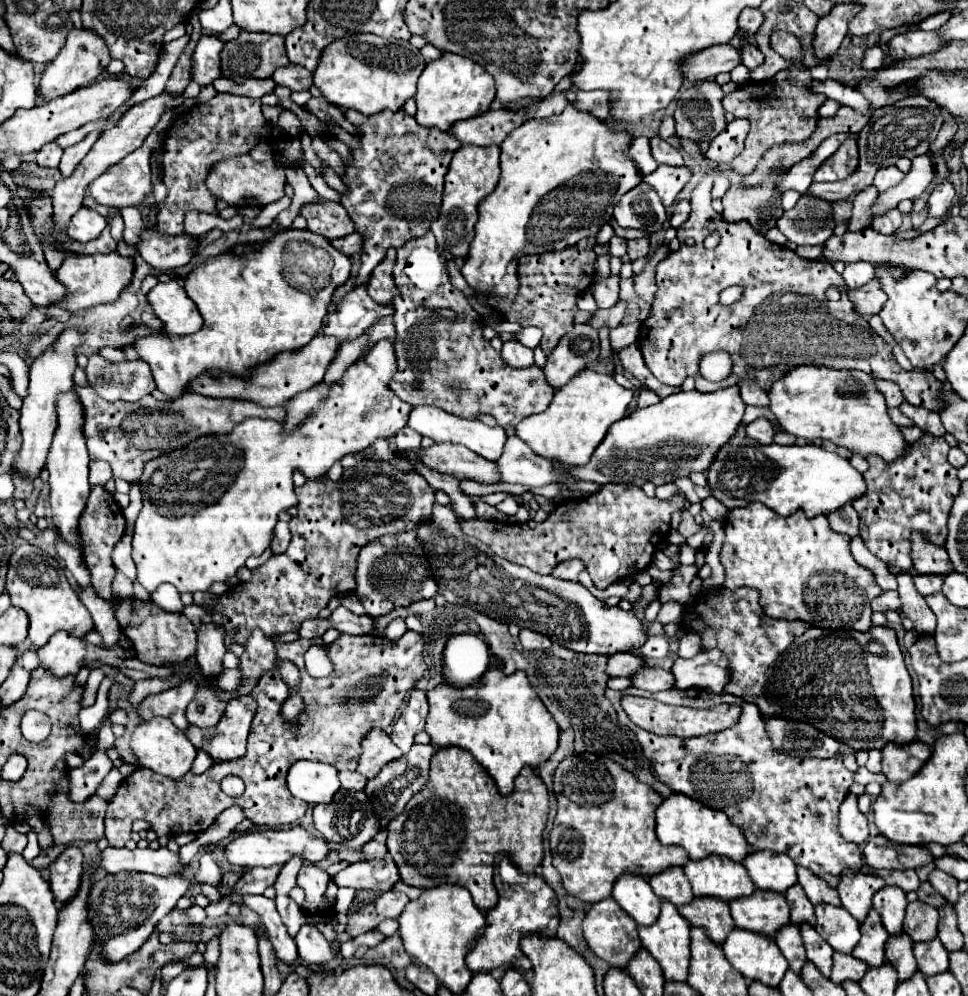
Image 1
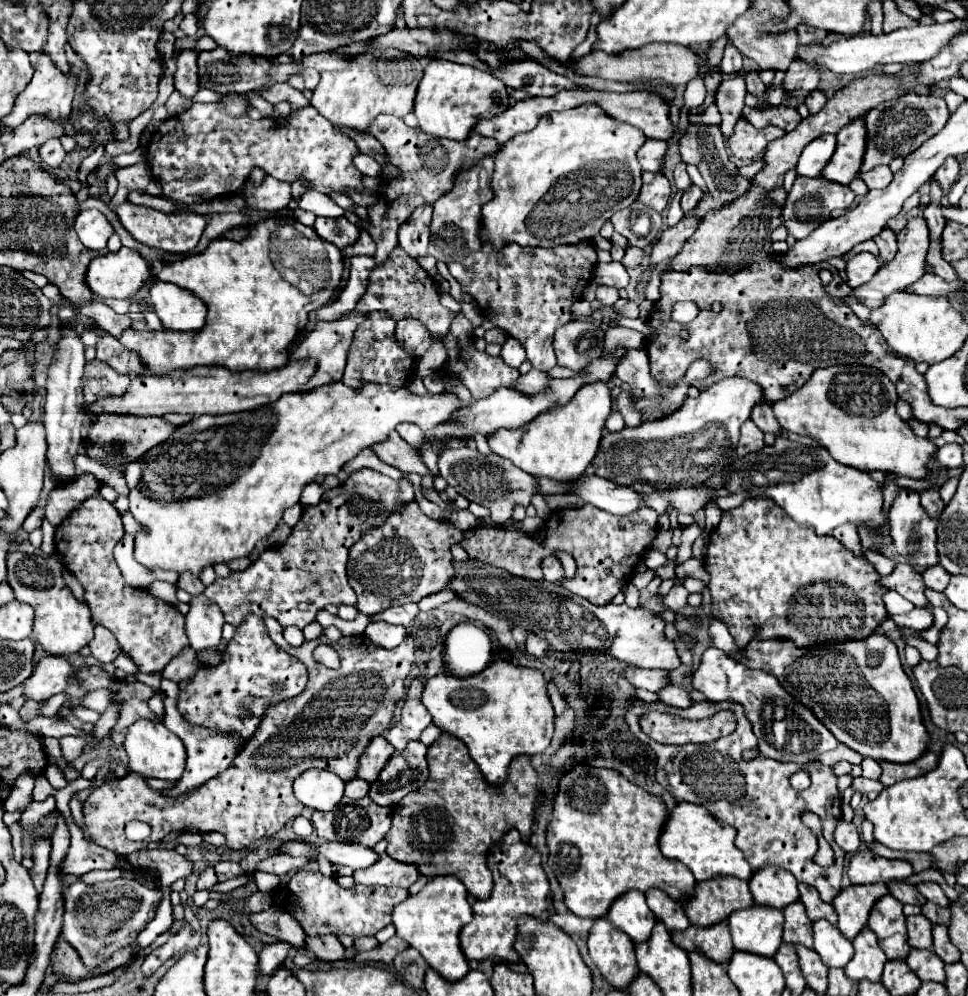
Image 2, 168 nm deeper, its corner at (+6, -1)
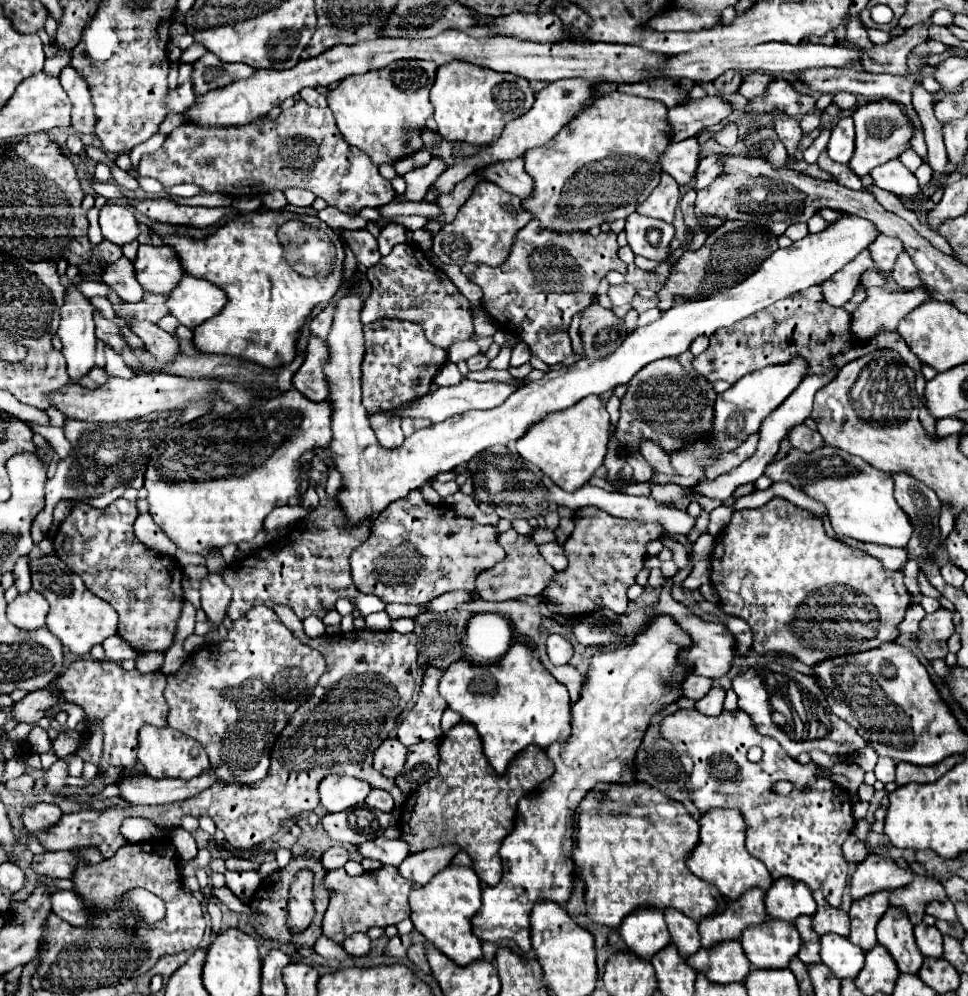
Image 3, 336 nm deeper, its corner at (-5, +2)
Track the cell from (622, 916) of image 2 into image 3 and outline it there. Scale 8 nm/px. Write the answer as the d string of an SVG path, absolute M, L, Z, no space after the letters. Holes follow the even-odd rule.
M642 910L626 916L626 922L620 926L620 936L626 942L628 950L642 960L650 960L654 952L660 952L670 944L670 934L660 910Z

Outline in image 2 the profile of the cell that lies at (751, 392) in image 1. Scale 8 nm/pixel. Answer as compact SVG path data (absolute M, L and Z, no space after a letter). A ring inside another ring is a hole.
M759 403L759 405L755 405L753 411L751 411L751 419L753 419L753 423L755 423L761 431L765 431L765 433L767 433L767 431L773 433L773 435L781 433L781 427L779 427L779 423L777 423L777 419L775 419L769 403Z

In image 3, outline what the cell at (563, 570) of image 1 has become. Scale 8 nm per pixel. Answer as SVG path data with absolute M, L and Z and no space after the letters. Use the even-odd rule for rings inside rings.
M546 542L546 544L540 544L538 550L542 552L542 556L548 560L548 564L554 568L554 570L564 570L568 566L568 560L564 556L564 548L556 542Z

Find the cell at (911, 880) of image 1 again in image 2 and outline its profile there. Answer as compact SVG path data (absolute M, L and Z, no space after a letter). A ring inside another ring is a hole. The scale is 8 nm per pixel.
M895 881L895 883L887 883L889 893L899 899L901 903L913 903L913 905L923 905L925 899L917 893L915 885L907 885L905 881Z

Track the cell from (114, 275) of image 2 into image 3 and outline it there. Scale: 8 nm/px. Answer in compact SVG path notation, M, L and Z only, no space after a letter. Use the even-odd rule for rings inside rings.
M148 244L138 248L134 270L138 282L148 292L172 292L186 274L178 254L172 248Z

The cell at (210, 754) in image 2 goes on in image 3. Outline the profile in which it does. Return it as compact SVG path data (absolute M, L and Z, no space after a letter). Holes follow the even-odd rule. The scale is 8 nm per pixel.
M212 768L192 780L174 780L174 778L164 778L164 780L154 780L150 776L140 776L140 778L120 778L116 784L120 788L120 798L130 802L130 804L172 804L178 800L188 800L198 796L202 790L210 788L214 784L216 776Z

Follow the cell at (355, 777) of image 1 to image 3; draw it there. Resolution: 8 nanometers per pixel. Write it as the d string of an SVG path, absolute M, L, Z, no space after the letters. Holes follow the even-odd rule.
M374 788L374 790L370 792L370 796L366 798L366 804L368 804L370 808L382 810L382 812L392 812L392 808L394 808L392 796L390 796L388 792L384 792L384 790L378 790L378 788Z

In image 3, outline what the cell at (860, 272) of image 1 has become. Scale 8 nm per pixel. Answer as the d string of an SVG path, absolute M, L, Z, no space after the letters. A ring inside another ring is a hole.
M878 234L878 238L874 240L874 244L870 244L868 250L872 252L872 258L874 258L876 266L882 272L890 272L894 262L896 262L896 256L900 256L904 252L904 244L898 238Z

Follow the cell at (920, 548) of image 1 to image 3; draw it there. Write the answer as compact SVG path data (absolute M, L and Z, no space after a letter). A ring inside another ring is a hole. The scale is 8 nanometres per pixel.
M898 472L894 478L894 498L900 508L910 516L914 524L914 534L906 546L912 558L928 558L938 548L938 516L940 516L940 500L938 496L914 476Z

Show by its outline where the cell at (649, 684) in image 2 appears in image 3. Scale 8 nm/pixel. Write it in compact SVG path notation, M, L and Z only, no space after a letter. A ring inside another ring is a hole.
M696 674L686 676L686 680L680 684L680 690L684 692L684 696L692 698L694 702L700 700L702 696L706 696L706 692L710 688L712 688L712 680L704 678L704 676L696 676Z

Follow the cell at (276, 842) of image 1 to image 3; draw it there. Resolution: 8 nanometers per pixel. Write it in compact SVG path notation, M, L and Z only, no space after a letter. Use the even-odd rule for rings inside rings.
M374 838L374 840L368 840L360 846L356 846L360 850L360 854L364 858L372 858L372 860L380 860L382 864L392 864L392 866L398 866L402 864L402 860L406 856L410 856L410 846L402 840L402 838L396 838L396 840L388 840L388 838Z

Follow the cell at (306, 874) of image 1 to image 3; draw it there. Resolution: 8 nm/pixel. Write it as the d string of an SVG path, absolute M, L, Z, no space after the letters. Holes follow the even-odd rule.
M382 866L376 872L366 872L362 876L350 878L344 868L330 870L324 878L326 886L334 890L334 896L330 898L328 910L324 914L322 922L322 934L334 942L342 942L346 936L352 936L354 932L368 932L372 926L390 926L398 924L400 920L410 916L408 906L408 894L410 890L418 888L412 880L406 880L398 874L396 866ZM392 868L392 890L390 890L390 870Z

